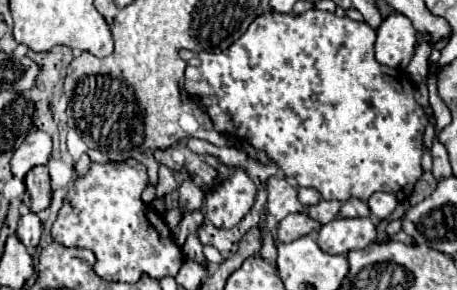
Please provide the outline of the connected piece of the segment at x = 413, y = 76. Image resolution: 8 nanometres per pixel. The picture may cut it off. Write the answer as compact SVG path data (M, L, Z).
M427 45L419 47L419 49L415 51L411 63L407 65L407 75L409 75L409 79L411 79L413 83L421 83L423 77L427 77L427 69L429 69L427 57L429 57L429 53L431 53L431 47L427 47Z

